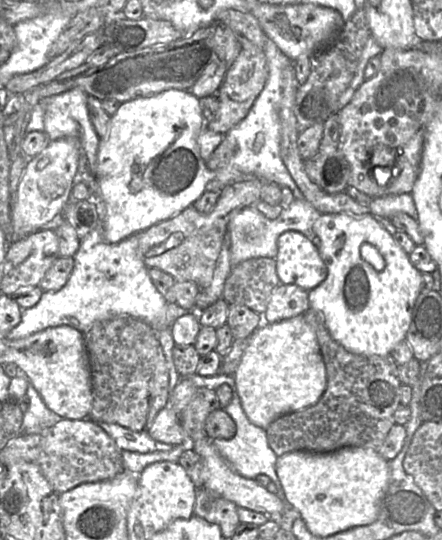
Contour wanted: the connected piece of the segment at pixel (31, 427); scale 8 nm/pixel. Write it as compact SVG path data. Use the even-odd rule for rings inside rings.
M30 382L24 399L28 400L28 406L23 412L21 434L41 434L62 419L45 405Z

